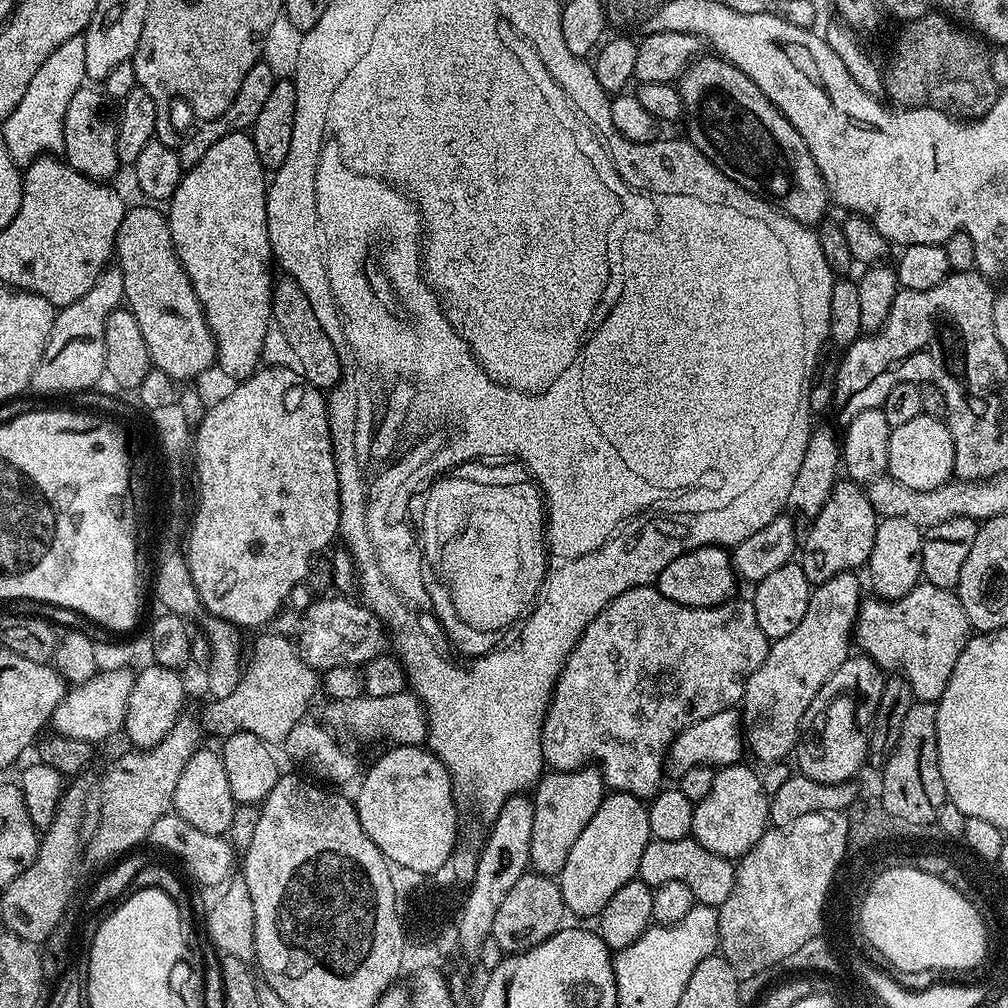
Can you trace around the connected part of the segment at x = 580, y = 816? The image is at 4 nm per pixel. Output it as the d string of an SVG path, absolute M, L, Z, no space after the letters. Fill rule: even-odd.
M585 766L573 772L545 771L536 781L534 795L534 828L530 830L530 868L542 876L555 877L566 866L574 842L578 842L586 822L598 814L598 806L604 801L606 785L599 768Z

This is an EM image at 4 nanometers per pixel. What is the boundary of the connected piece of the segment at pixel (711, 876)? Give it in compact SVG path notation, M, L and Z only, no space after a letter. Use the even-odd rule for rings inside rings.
M653 838L648 841L646 850L642 850L638 878L654 890L662 886L662 882L683 882L684 885L690 886L696 901L719 909L720 904L730 898L730 890L734 890L736 864L718 854L710 854L706 846L691 838L674 842Z

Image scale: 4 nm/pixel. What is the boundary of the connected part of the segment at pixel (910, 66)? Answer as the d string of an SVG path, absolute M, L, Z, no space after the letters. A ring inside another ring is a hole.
M938 12L907 21L901 28L903 29L892 46L888 64L885 63L883 69L884 92L894 100L893 103L907 109L938 109L956 119L980 119L993 108L1002 89L991 73L991 51L979 35L960 27L955 21Z

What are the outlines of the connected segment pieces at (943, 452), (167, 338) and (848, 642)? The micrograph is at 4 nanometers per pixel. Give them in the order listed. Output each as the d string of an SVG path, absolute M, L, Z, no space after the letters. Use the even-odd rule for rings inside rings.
M922 415L892 430L887 475L902 486L910 486L910 490L934 490L949 483L955 470L954 438L944 420Z
M129 207L122 218L122 226L118 226L116 235L115 259L122 270L124 279L124 300L129 312L138 318L138 326L142 329L142 338L146 338L146 350L150 350L152 367L170 374L177 382L192 380L200 376L208 367L216 364L216 339L208 329L202 306L192 289L190 278L176 256L176 247L172 244L172 235L168 225L168 217L159 207Z
M843 572L834 574L834 578L815 585L812 589L812 597L808 603L806 614L802 622L786 638L771 641L766 658L744 687L744 699L742 701L742 727L746 748L749 753L753 752L760 760L772 764L775 760L784 760L793 755L796 741L802 731L804 715L814 702L814 694L822 690L822 686L846 662L850 655L850 649L854 644L854 633L856 631L856 616L860 612L862 595L860 596L860 580L856 572Z

